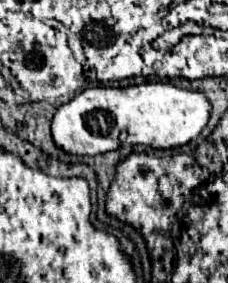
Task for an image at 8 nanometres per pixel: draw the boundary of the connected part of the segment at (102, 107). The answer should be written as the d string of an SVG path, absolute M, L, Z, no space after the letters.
M144 82L128 88L88 88L64 106L52 120L52 138L58 148L74 156L96 156L114 150L114 138L126 134L126 144L142 144L156 150L184 146L206 126L210 102L202 92L176 88L170 82Z

